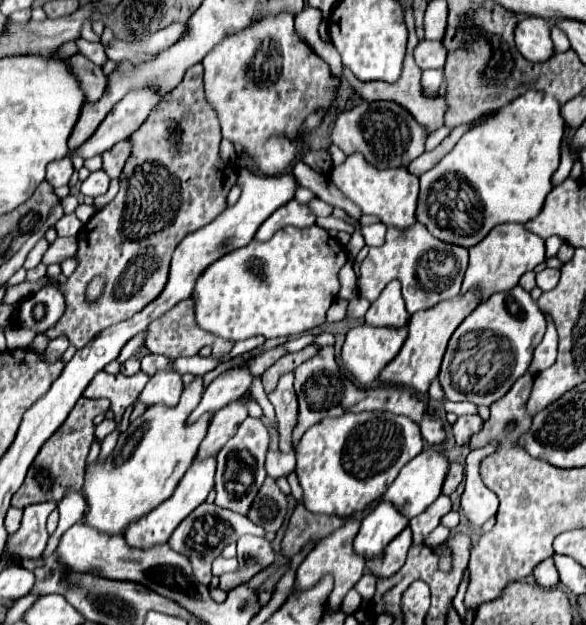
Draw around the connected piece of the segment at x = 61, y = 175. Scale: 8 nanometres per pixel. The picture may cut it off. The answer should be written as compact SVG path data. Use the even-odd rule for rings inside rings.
M66 157L66 159L60 159L60 161L50 163L50 167L46 169L46 181L52 187L64 187L64 185L68 185L72 173L74 173L72 161Z

